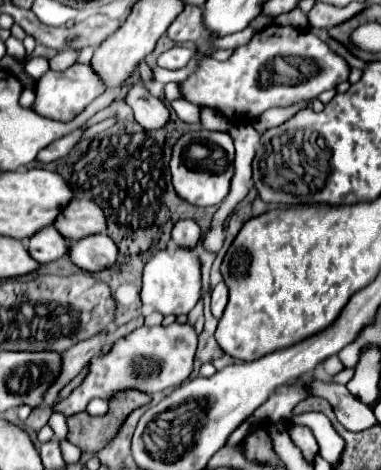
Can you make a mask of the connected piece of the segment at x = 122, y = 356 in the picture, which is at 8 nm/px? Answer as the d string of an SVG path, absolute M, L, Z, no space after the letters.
M172 323L170 327L140 327L116 341L106 355L94 357L88 363L88 375L84 377L84 381L66 399L56 401L54 411L62 413L64 417L70 417L74 413L84 411L94 397L110 401L110 395L118 395L118 391L136 389L152 395L168 387L178 387L192 373L196 343L198 337L188 323Z

